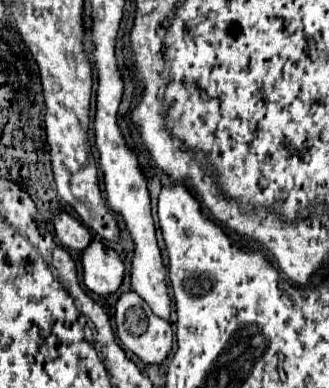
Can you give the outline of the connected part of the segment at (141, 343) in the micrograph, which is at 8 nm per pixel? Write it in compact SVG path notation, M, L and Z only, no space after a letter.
M132 290L122 292L116 302L116 332L118 340L126 350L136 354L144 364L160 364L170 354L172 348L172 326L168 320L158 318L150 306Z

